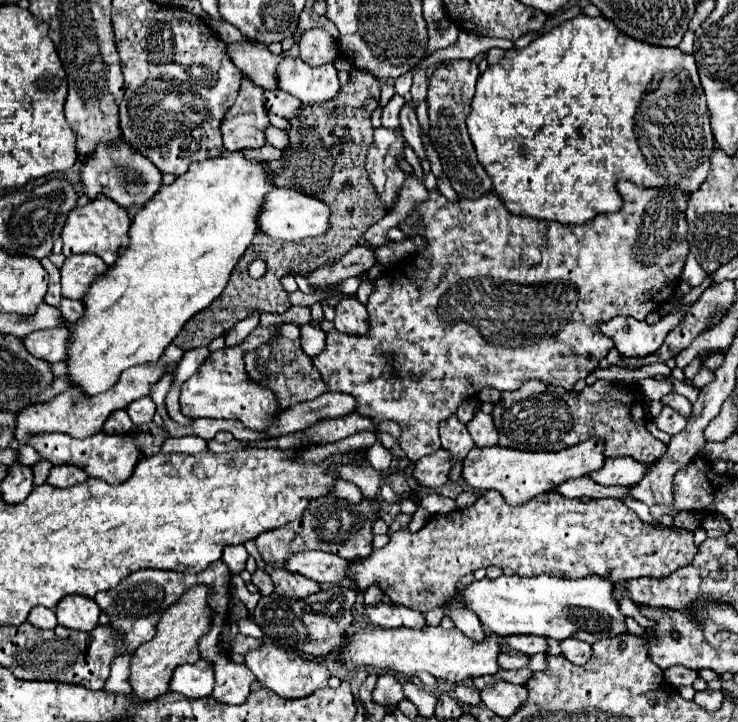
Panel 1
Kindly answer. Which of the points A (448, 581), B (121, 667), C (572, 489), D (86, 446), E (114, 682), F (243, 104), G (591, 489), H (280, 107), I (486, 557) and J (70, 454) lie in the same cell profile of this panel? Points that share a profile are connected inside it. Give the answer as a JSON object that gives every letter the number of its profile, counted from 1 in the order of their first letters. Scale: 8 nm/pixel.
{"A":1,"B":2,"C":3,"D":4,"E":2,"F":5,"G":3,"H":6,"I":1,"J":4}

